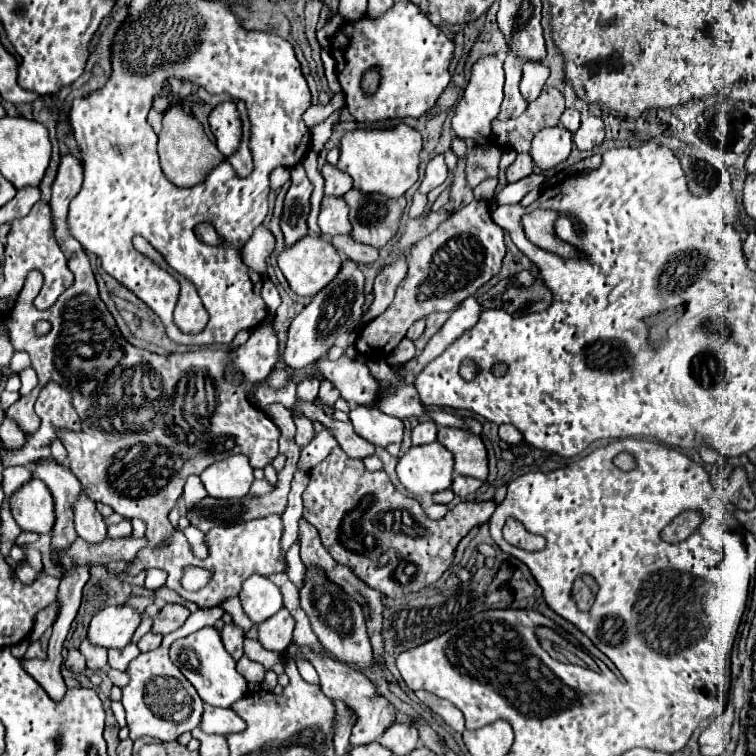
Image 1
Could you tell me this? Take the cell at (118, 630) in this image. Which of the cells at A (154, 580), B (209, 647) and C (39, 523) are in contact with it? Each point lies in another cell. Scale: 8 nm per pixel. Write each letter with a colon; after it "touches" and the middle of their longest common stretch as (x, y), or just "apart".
A: apart
B: apart
C: apart

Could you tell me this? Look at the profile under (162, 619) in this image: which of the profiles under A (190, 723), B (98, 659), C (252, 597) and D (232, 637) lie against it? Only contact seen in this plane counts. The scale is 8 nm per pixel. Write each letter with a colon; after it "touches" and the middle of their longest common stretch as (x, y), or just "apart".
A: touches (178, 627)
B: apart
C: apart
D: apart

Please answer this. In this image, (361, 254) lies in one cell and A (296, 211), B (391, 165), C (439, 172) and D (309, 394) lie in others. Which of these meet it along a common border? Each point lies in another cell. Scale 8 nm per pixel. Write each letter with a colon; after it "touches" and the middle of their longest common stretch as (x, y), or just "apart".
A: apart
B: apart
C: apart
D: apart

